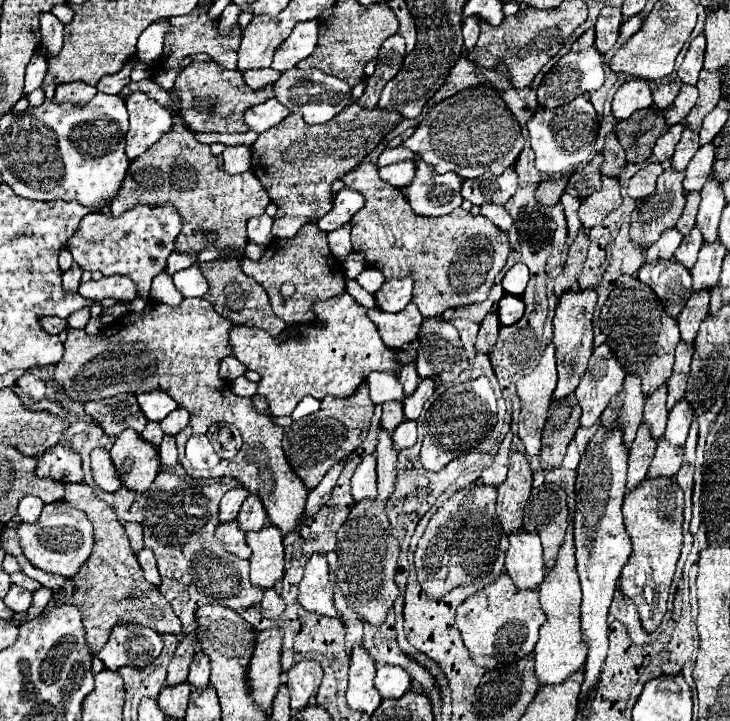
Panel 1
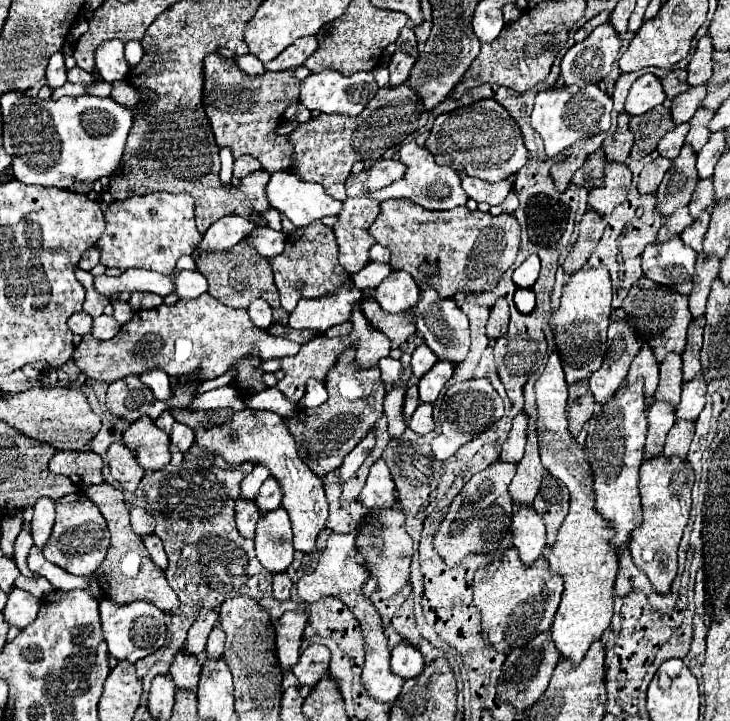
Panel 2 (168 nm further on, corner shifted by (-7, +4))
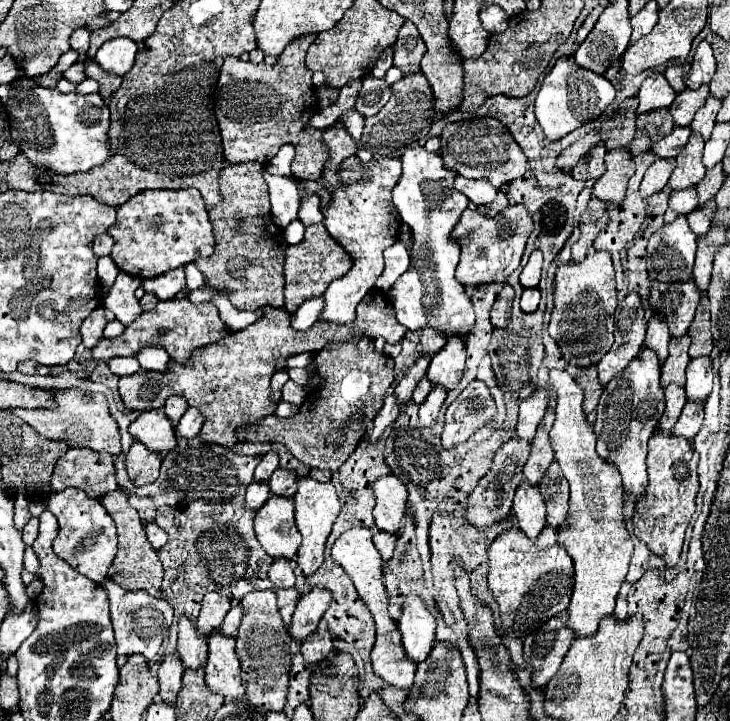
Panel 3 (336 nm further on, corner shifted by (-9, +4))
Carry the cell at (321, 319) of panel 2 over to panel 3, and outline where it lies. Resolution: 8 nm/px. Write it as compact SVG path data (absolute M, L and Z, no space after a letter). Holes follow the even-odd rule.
M350 156L338 166L338 174L338 188L330 186L324 178L318 180L330 192L330 204L322 208L324 226L330 236L352 256L354 264L346 276L334 280L324 292L326 304L320 320L350 324L356 316L358 302L376 284L378 276L384 270L382 252L398 240L398 228L402 220L392 204L392 188L402 176L402 164L398 158L378 158L362 164L358 156Z

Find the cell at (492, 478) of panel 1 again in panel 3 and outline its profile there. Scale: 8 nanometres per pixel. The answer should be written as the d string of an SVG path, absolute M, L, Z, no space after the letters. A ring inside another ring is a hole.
M536 390L528 398L522 400L518 426L516 426L518 438L522 438L522 440L532 440L534 438L536 428L538 428L544 412L548 408L548 398L550 398L548 390Z

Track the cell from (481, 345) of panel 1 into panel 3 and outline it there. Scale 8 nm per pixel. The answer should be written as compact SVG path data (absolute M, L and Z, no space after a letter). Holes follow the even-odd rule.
M504 284L502 292L496 296L496 302L490 310L490 320L494 326L504 326L508 322L512 310L512 298L514 298L514 288Z

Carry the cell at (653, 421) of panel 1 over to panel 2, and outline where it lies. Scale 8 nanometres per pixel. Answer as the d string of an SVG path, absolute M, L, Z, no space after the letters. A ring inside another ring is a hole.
M672 354L666 356L664 364L660 364L660 384L656 388L654 400L668 402L672 408L680 404L680 390L682 390L682 358Z

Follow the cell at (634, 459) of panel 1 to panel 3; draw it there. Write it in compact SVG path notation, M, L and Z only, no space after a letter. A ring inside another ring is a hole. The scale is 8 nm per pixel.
M678 384L666 386L666 412L660 418L660 430L662 430L662 434L672 432L672 426L676 424L684 404L686 404L684 386L678 386Z

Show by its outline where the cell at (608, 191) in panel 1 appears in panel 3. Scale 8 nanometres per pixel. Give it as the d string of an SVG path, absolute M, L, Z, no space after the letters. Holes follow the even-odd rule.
M614 148L606 152L606 172L594 184L594 196L604 202L620 202L624 198L630 176L636 172L628 148Z

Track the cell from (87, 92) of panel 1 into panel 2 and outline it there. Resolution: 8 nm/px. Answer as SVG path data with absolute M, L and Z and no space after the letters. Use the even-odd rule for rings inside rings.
M72 68L72 70L68 70L68 82L72 82L72 84L92 86L94 76L92 76L92 74L88 74L88 72L84 72L82 68Z

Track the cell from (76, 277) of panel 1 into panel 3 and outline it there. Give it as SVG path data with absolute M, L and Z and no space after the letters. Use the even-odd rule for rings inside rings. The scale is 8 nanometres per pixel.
M98 234L94 238L94 246L92 248L94 248L96 256L108 256L112 246L114 246L114 238L110 234Z

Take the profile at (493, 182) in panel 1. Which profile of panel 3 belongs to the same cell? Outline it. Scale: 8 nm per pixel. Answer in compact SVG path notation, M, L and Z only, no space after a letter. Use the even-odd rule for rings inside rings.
M460 174L454 180L454 188L458 188L458 192L462 192L470 202L478 206L492 202L498 194L498 190L488 180L468 180L468 178L462 178Z

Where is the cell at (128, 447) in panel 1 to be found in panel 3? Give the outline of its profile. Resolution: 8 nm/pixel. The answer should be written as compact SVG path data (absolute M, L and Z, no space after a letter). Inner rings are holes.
M148 410L142 412L128 428L134 440L142 442L150 452L172 452L176 446L174 426L162 410Z

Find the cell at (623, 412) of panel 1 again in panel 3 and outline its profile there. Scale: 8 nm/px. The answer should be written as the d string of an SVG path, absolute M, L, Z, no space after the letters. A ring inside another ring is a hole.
M652 316L648 322L648 332L646 332L646 348L654 348L654 352L658 354L660 362L666 360L668 356L668 342L670 342L670 330L668 324L660 318L660 316Z

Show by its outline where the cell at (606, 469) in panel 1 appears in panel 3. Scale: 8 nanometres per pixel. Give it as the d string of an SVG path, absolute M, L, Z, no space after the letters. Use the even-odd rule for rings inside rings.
M642 348L640 354L628 364L628 368L614 376L604 386L604 392L600 396L598 408L596 408L596 424L594 430L598 434L596 450L606 460L618 466L624 490L630 492L630 496L638 498L648 484L646 474L646 454L648 454L648 438L656 430L658 420L666 408L664 400L664 388L660 386L660 362L654 350Z

